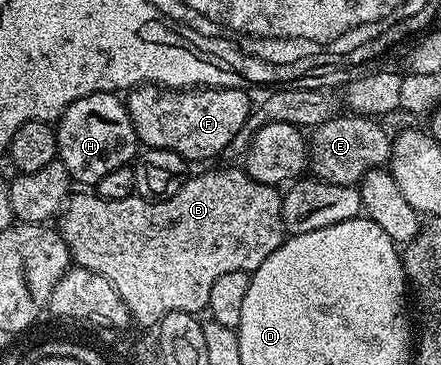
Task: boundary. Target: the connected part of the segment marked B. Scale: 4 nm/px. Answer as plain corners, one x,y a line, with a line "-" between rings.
237,169
237,171
205,171
202,175
190,174
189,178
185,180
185,184
179,189
179,193
175,193
175,197
167,197
163,201
155,201
154,203
150,199
140,199
136,193
123,201
107,201
95,193
74,194
59,216
59,222
61,222
59,230
69,250
70,260
76,266
91,269
91,273
99,273
99,277
107,277
107,281
111,281
111,285
115,285
115,293
119,293
119,297
123,297
132,322
134,324
142,323
143,326
151,326
150,328
152,328
154,325
160,324
161,319
167,317
167,313
175,313
176,311
204,312
209,306
211,289
215,286
215,281
219,281
219,277
223,277
223,273
235,273
236,271
251,273
255,269
259,269
259,265
263,265
263,261
267,261
267,257
271,257
271,253
275,253
275,249
279,249
279,245
287,238
287,232
283,225
281,196
282,192
277,187
255,181
241,169

